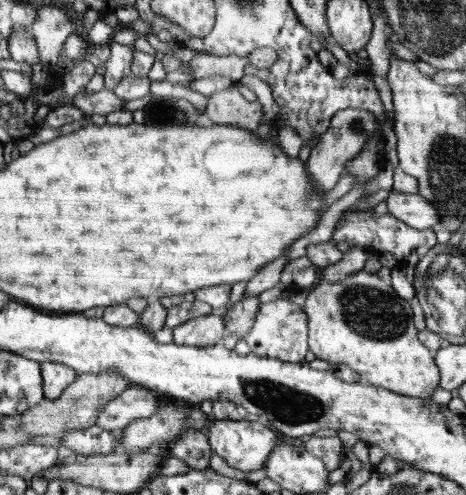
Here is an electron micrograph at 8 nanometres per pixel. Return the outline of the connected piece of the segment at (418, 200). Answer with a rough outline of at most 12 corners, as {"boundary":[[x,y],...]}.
{"boundary":[[391,189],[388,214],[412,230],[432,230],[436,207],[420,193]]}

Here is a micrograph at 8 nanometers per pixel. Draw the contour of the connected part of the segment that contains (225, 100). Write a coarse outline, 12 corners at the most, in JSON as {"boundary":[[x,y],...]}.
{"boundary":[[232,88],[214,92],[206,116],[216,125],[256,132],[260,101]]}

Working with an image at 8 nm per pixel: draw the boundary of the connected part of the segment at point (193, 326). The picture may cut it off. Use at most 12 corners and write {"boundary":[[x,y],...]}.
{"boundary":[[221,311],[173,329],[180,346],[212,346],[227,335]]}

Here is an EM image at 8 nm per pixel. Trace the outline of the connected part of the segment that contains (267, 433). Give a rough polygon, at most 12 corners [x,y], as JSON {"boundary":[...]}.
{"boundary":[[253,418],[213,419],[214,454],[244,473],[264,468],[281,441]]}

